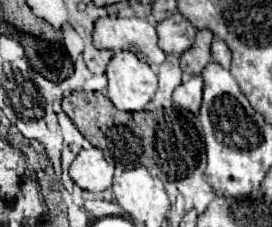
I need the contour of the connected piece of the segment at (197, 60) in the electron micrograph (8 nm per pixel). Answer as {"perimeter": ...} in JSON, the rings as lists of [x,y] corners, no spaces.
{"perimeter":[[[200,30],[198,32],[198,38],[196,38],[194,46],[180,56],[182,72],[186,72],[190,76],[202,74],[206,64],[212,60],[212,52],[210,52],[212,40],[214,40],[214,34],[210,30]]]}

